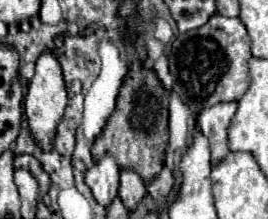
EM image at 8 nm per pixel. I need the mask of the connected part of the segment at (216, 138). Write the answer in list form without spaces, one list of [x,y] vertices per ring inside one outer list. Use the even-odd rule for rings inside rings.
[[[221,102],[211,108],[203,108],[197,118],[197,126],[203,130],[203,134],[211,142],[211,162],[213,164],[217,164],[221,158],[229,154],[227,126],[231,118],[235,116],[235,110],[237,110],[237,102]]]

